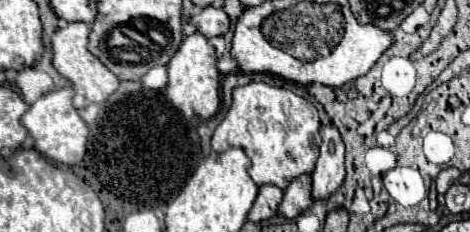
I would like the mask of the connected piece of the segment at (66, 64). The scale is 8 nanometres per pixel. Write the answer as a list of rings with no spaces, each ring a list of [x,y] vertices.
[[[58,20],[57,31],[51,37],[51,51],[53,51],[53,67],[63,75],[67,81],[71,81],[75,97],[75,109],[89,107],[91,103],[103,103],[107,97],[119,87],[119,79],[105,67],[97,57],[93,57],[87,51],[87,35],[89,35],[89,23],[67,22]]]

